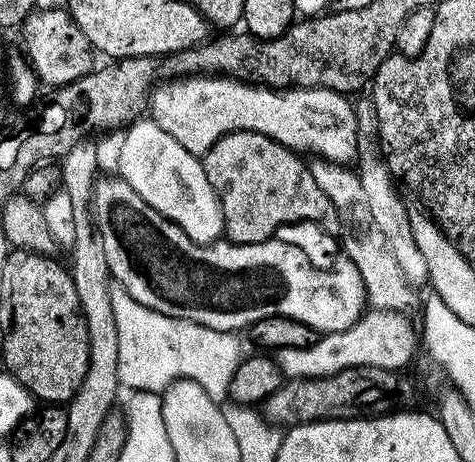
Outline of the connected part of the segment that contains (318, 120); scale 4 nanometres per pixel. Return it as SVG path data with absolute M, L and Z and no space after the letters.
M188 75L163 81L151 92L149 104L150 118L173 141L177 141L186 151L197 156L206 155L207 151L221 137L233 131L257 131L288 147L296 153L316 151L315 155L338 164L350 164L351 158L359 151L361 128L355 117L352 100L337 91L320 87L293 87L276 89L266 85L256 85L251 81L240 81L225 75Z

